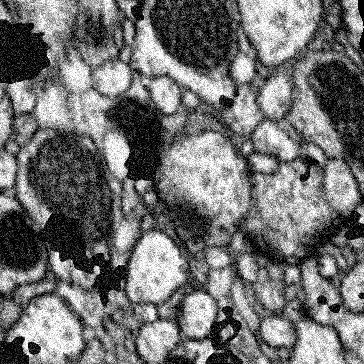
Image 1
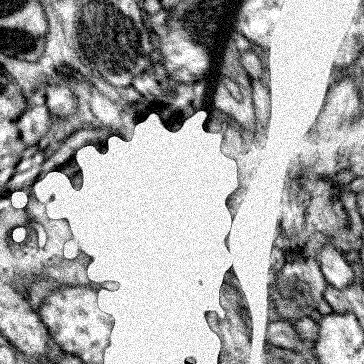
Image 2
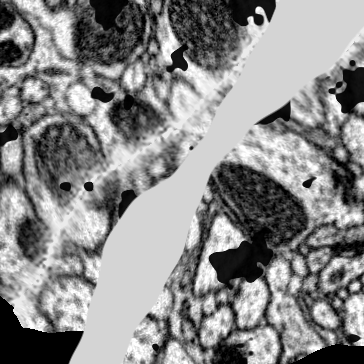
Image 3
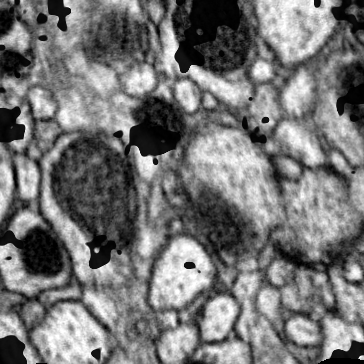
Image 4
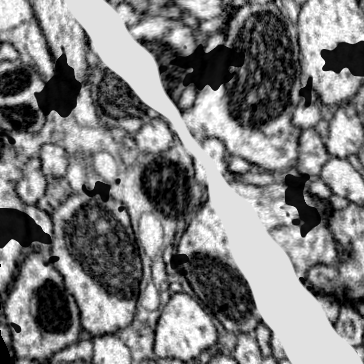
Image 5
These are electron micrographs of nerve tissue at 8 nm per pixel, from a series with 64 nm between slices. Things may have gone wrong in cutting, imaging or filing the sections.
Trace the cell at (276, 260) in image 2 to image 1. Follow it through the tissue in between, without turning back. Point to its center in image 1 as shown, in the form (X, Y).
(247, 264)

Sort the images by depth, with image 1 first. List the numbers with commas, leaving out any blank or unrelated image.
1, 4, 5, 3, 2

